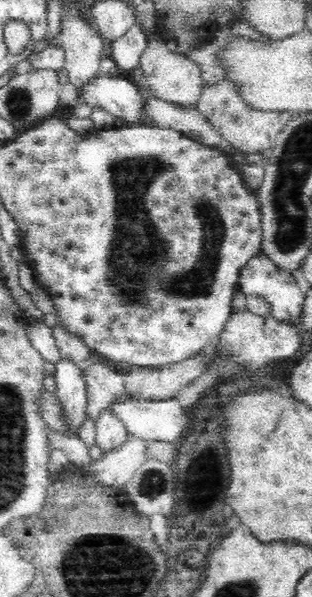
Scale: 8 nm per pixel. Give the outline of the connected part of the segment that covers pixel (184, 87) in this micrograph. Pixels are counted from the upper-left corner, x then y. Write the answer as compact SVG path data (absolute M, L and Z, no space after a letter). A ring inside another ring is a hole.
M150 37L148 46L140 65L143 76L152 92L152 96L171 103L176 103L180 107L194 107L196 109L198 99L205 86L203 84L203 70L196 61L186 57L185 54L170 51L159 37Z

